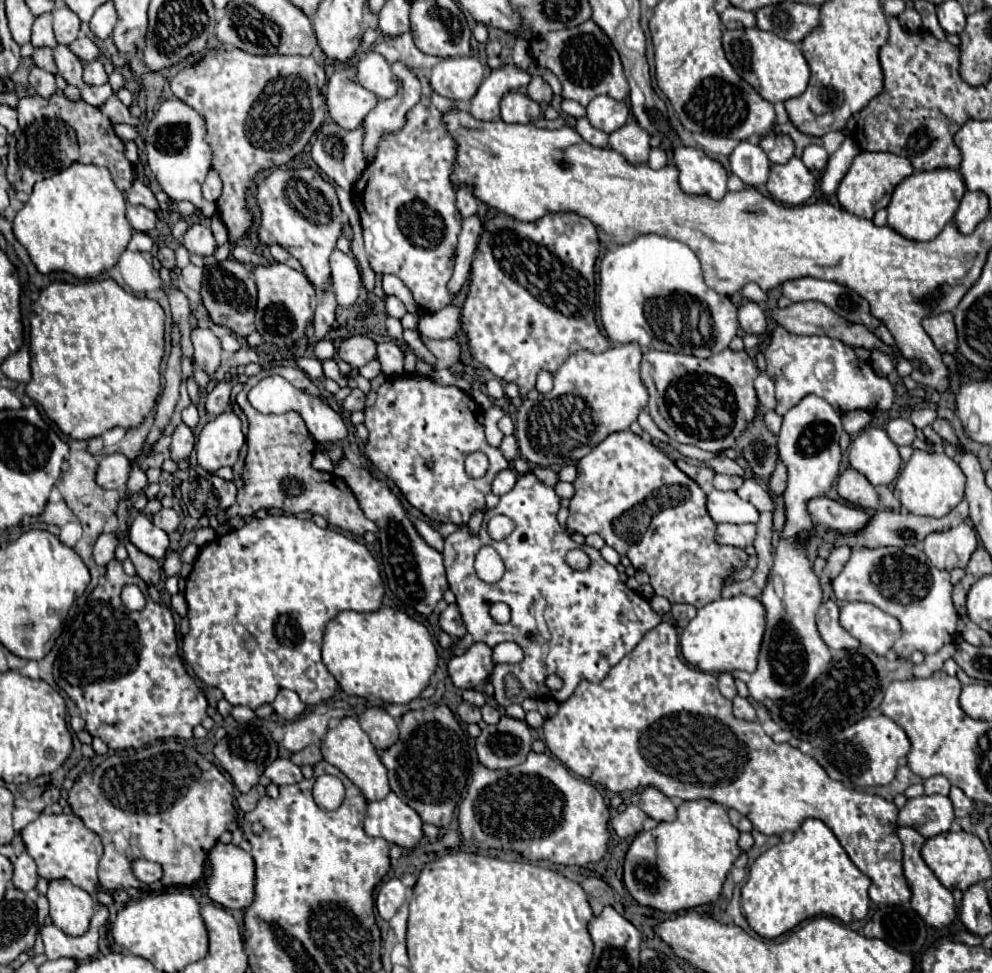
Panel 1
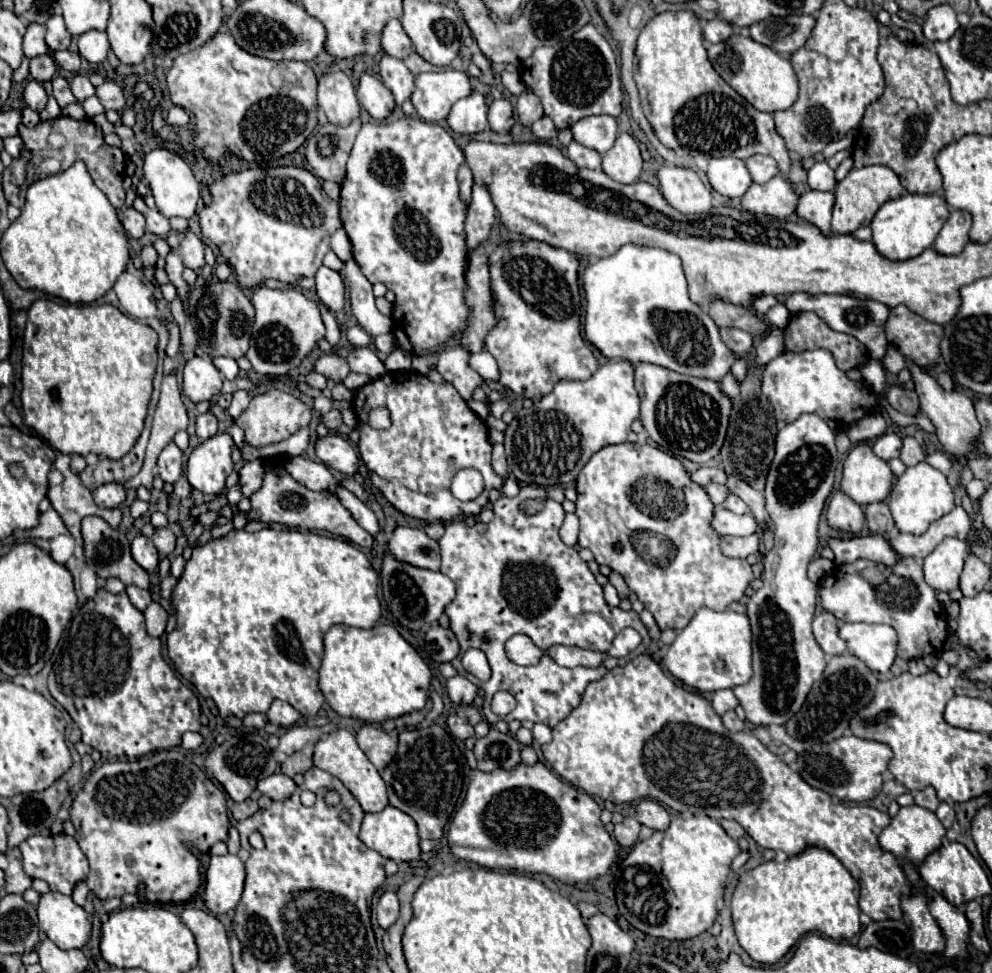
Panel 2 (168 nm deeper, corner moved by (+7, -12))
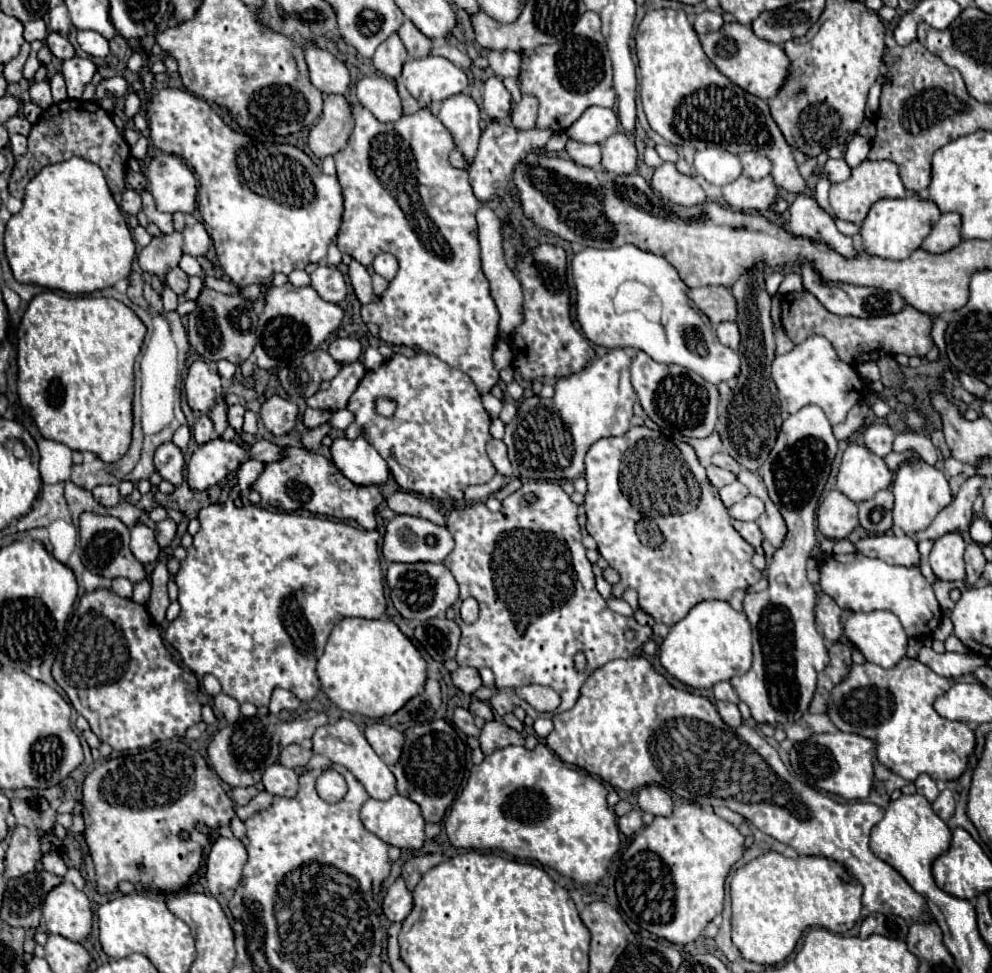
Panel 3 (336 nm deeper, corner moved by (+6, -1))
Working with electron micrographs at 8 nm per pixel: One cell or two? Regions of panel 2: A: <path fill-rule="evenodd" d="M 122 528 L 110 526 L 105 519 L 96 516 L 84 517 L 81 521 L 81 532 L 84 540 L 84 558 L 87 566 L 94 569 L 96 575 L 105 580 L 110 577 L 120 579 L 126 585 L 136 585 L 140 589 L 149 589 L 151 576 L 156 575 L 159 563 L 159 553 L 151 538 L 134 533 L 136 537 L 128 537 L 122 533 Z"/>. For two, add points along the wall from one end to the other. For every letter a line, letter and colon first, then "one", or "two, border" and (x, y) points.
A: two, border (130, 539), (131, 557), (151, 575)

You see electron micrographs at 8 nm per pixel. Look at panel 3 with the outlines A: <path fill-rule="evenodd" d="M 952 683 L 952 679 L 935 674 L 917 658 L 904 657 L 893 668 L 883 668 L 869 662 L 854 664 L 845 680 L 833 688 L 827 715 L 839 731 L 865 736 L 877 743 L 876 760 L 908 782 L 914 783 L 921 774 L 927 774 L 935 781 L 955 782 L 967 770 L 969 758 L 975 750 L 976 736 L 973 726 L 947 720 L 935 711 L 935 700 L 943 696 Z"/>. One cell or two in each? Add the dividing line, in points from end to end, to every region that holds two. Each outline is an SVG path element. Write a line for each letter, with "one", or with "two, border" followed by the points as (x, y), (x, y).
A: one

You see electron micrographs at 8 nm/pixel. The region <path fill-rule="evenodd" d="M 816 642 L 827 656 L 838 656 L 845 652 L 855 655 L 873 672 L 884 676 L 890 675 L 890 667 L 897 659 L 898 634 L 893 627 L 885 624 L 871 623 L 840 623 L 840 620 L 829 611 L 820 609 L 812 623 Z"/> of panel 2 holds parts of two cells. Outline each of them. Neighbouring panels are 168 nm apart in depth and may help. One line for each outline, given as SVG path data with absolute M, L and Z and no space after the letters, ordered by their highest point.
M820 609L812 623L816 642L827 656L838 656L847 652L846 643L839 636L840 620L829 611Z
M843 622L839 626L839 636L846 643L847 652L871 671L890 675L890 667L897 659L898 634L893 627Z

